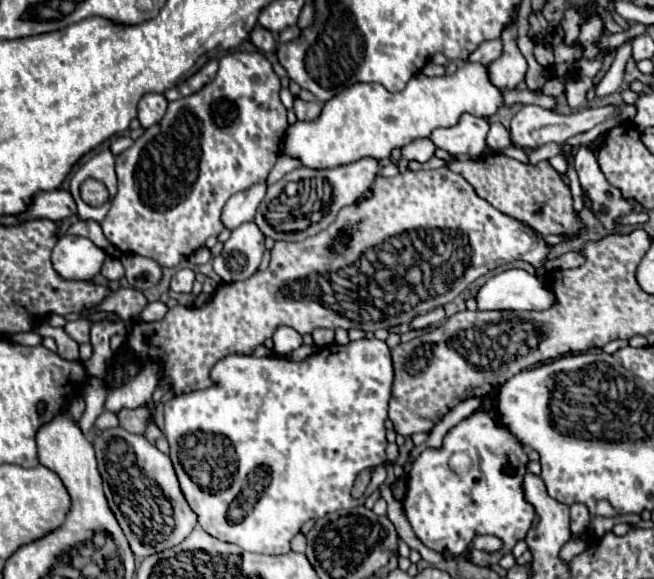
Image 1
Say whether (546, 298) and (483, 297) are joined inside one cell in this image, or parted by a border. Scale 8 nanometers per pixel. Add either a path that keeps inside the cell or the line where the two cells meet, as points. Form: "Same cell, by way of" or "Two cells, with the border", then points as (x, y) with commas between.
Same cell, by way of (505, 287)

